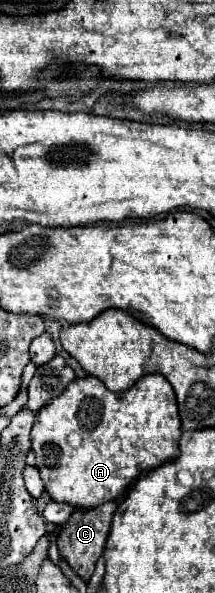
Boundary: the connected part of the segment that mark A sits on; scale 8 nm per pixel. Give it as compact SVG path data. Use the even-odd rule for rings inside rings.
M146 374L124 392L110 392L96 376L84 376L36 414L32 450L54 502L94 508L116 500L140 472L178 458L180 436L176 394L162 374Z

